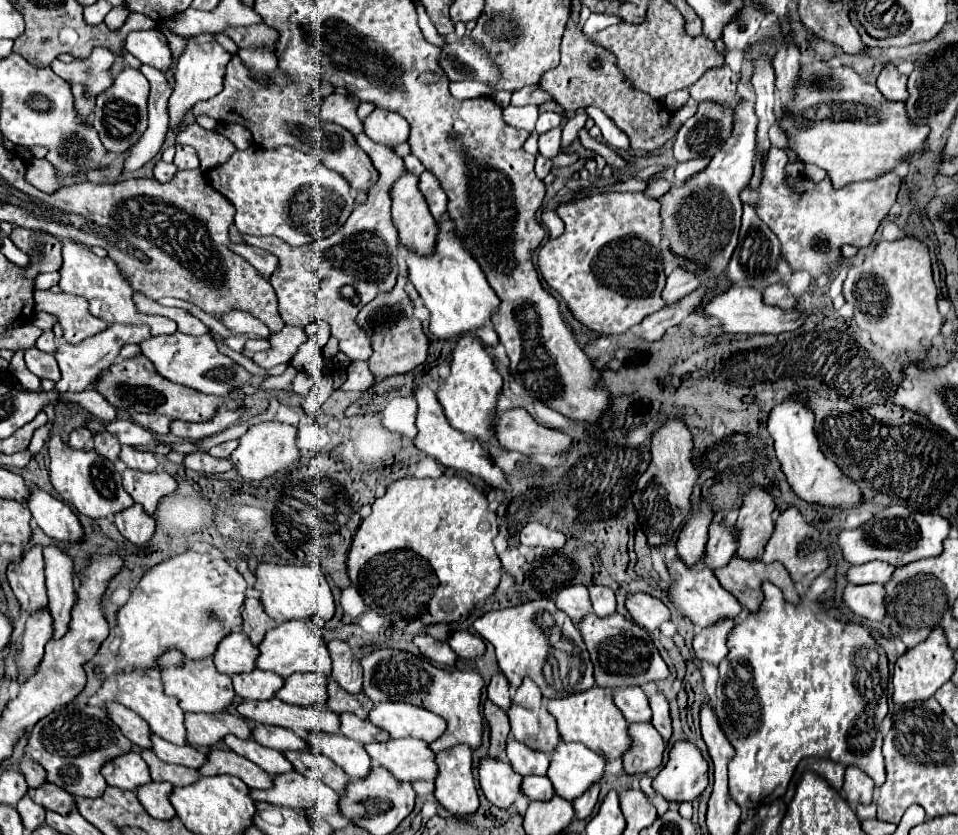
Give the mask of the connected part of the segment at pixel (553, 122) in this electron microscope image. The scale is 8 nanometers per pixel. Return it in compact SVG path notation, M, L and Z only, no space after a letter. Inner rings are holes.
M539 113L539 121L537 121L537 133L547 133L555 127L559 127L563 123L563 119L557 115L557 113Z

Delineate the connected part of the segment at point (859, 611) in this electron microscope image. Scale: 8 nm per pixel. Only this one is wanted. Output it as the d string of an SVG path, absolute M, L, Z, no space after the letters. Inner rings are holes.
M877 583L847 585L843 589L843 603L847 609L867 621L881 621L885 617L883 597L883 585Z

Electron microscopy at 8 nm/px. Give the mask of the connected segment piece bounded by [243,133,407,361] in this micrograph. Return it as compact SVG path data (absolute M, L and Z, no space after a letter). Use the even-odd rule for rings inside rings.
M365 133L357 135L359 147L371 157L375 169L379 171L379 181L369 191L365 205L353 209L341 231L333 237L319 239L309 245L291 247L277 237L251 237L243 235L249 245L261 247L279 259L279 267L269 279L277 299L279 313L285 325L309 325L315 319L323 319L331 325L331 335L339 339L341 351L351 361L367 361L373 353L369 333L357 325L357 313L373 301L379 293L387 293L395 287L397 279L397 229L391 223L391 187L407 171L403 159L393 153L393 149L373 143ZM341 287L353 287L353 295L343 295Z

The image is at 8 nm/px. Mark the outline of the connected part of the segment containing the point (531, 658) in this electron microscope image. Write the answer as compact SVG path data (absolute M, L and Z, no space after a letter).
M537 599L537 601L529 601L529 603L523 603L523 605L517 605L517 607L509 607L509 609L485 613L483 617L479 617L473 623L473 627L475 627L475 631L485 641L489 641L495 647L499 669L507 677L507 681L509 681L509 685L511 685L513 691L521 685L521 681L525 677L531 677L539 685L539 689L541 689L541 693L543 693L545 699L557 699L557 697L563 697L567 693L567 691L553 689L545 681L545 677L543 677L543 665L547 663L547 657L549 657L549 633L551 633L553 627L557 627L563 637L571 639L573 645L577 645L577 649L583 653L583 661L585 661L585 667L587 667L585 669L585 685L573 685L569 693L581 693L581 691L587 691L587 689L591 689L595 685L593 667L591 667L591 661L589 661L589 655L587 655L585 643L583 643L577 627L549 599Z

